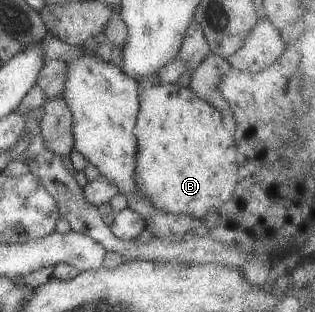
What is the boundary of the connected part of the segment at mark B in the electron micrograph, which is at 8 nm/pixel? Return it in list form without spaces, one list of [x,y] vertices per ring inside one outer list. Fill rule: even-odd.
[[[158,83],[141,87],[139,111],[134,134],[136,134],[136,184],[145,200],[157,211],[172,214],[188,214],[198,223],[204,214],[216,210],[228,202],[236,188],[237,148],[233,135],[224,129],[224,116],[218,108],[196,96],[192,90],[176,83]]]

